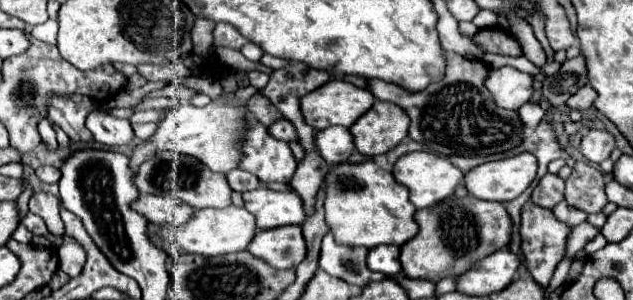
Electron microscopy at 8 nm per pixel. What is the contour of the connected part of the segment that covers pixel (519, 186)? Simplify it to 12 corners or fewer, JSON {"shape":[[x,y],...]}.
{"shape":[[528,152],[486,162],[464,174],[470,196],[518,198],[536,176]]}

